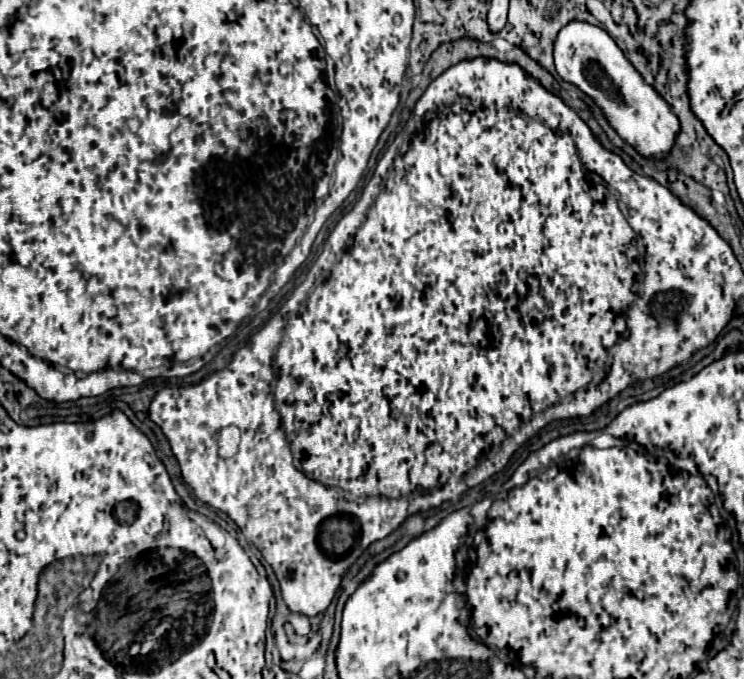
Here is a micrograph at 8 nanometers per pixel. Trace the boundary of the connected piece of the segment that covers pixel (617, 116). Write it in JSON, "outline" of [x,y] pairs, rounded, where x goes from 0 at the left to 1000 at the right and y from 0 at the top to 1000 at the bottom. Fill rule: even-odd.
{"outline":[[[786,31],[759,37],[746,60],[746,99],[757,119],[770,122],[802,152],[829,199],[853,216],[859,228],[878,237],[891,237],[902,228],[907,205],[915,196],[913,172],[902,155],[867,122],[816,46]]]}

